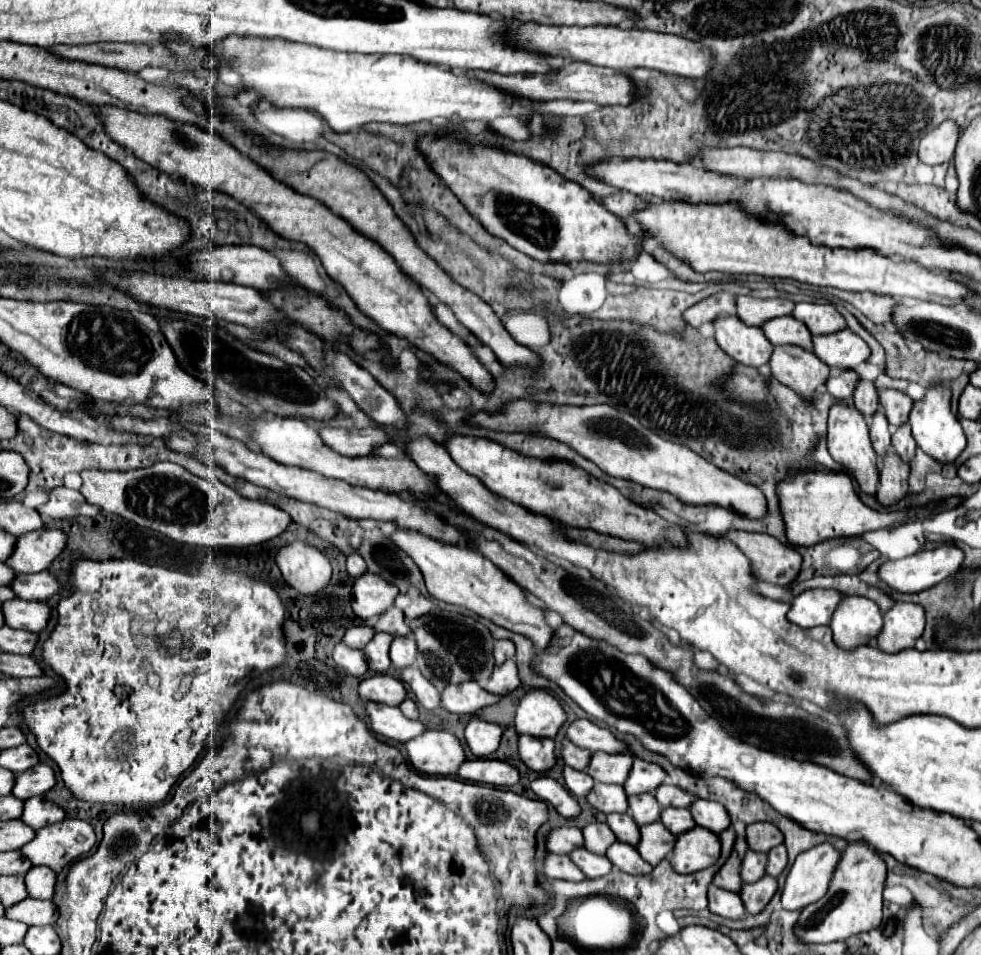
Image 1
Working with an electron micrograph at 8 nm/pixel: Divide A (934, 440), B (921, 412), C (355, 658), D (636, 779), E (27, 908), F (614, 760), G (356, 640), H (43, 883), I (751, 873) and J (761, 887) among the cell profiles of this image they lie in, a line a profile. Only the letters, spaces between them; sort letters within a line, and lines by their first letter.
A B
C
D
E
F
G
H
I
J

